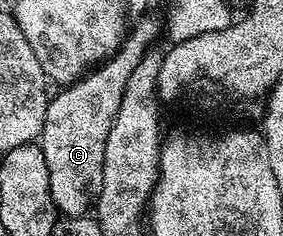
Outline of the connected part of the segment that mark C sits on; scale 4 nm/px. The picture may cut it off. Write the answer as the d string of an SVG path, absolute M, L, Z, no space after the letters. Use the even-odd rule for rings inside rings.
M136 20L132 29L130 26L129 32L102 67L80 77L75 84L60 88L59 94L56 97L54 94L47 102L41 144L45 165L49 167L53 203L67 219L84 216L98 194L105 163L105 143L109 139L113 119L117 119L117 111L125 95L125 83L129 83L129 75L133 75L137 63L141 63L144 53L148 52L147 40L155 29L154 23L147 20Z

